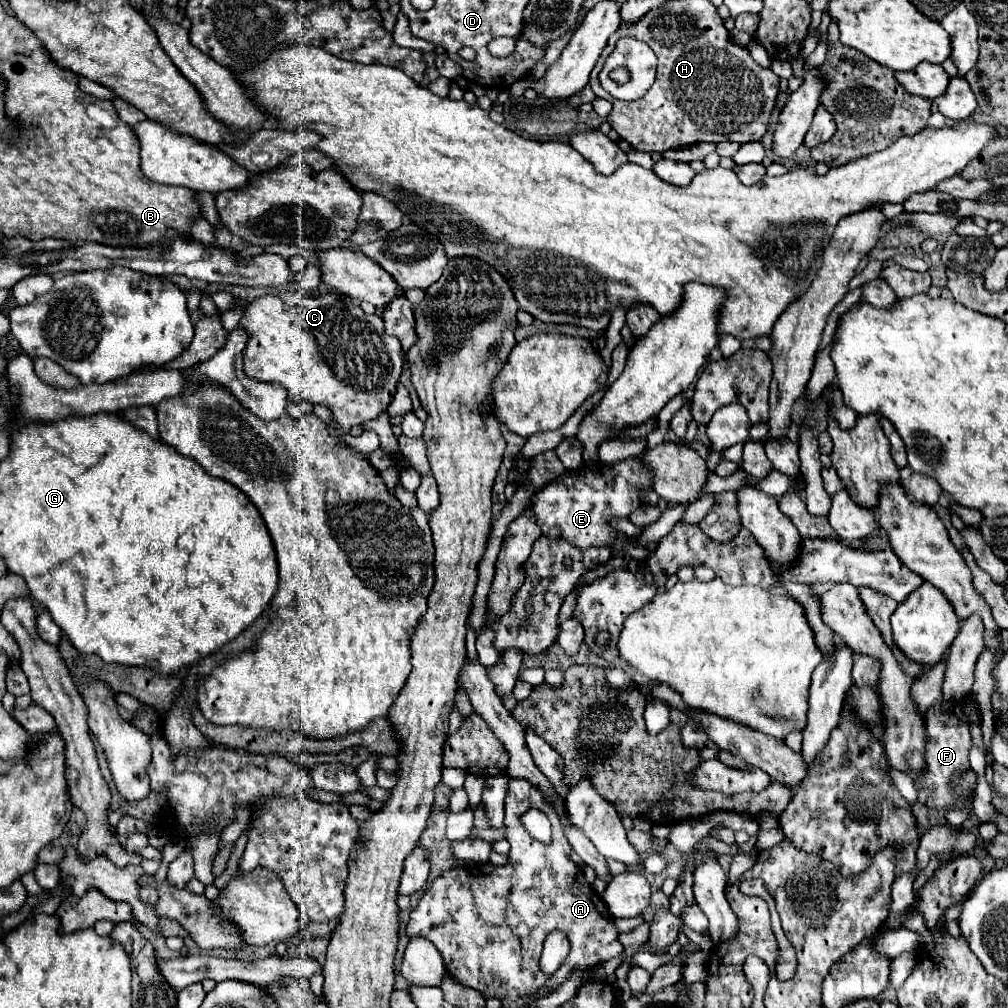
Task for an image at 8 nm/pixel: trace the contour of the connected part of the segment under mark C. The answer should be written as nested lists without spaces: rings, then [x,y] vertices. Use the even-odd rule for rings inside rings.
[[[300,291],[264,295],[244,307],[240,327],[248,335],[244,349],[244,373],[256,381],[274,381],[286,387],[292,401],[324,403],[344,433],[352,427],[376,419],[386,411],[396,393],[402,373],[400,341],[386,335],[384,323],[376,315],[366,315],[354,301],[344,301],[338,295],[304,295]]]

